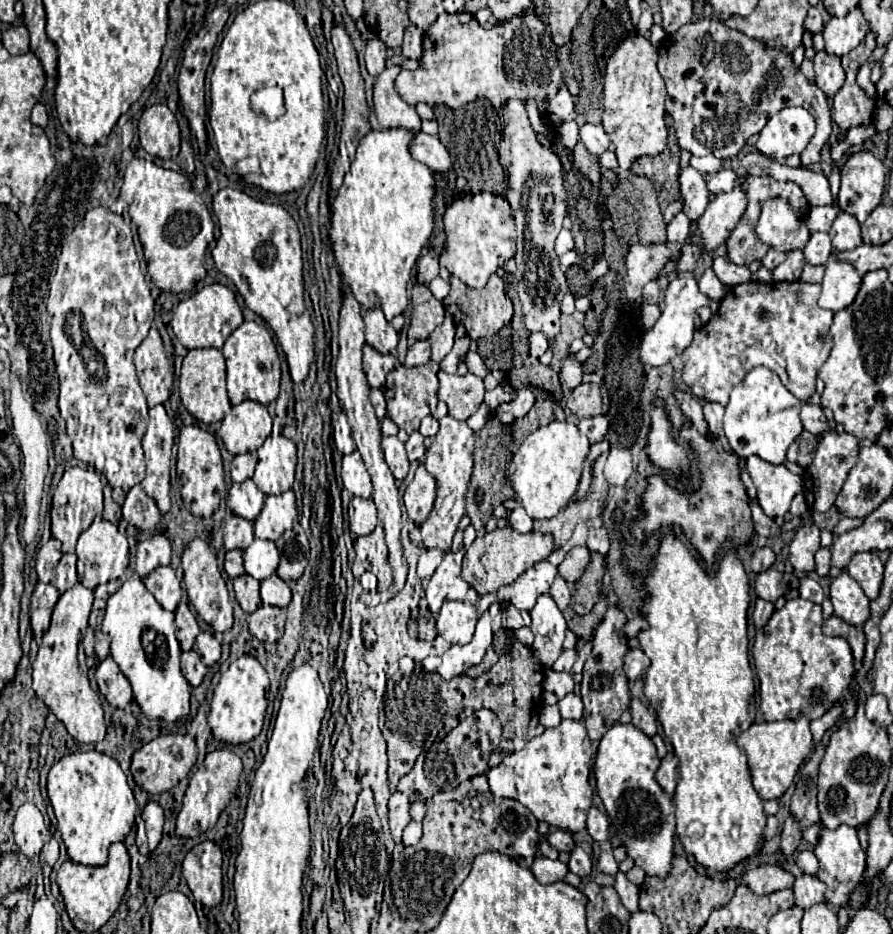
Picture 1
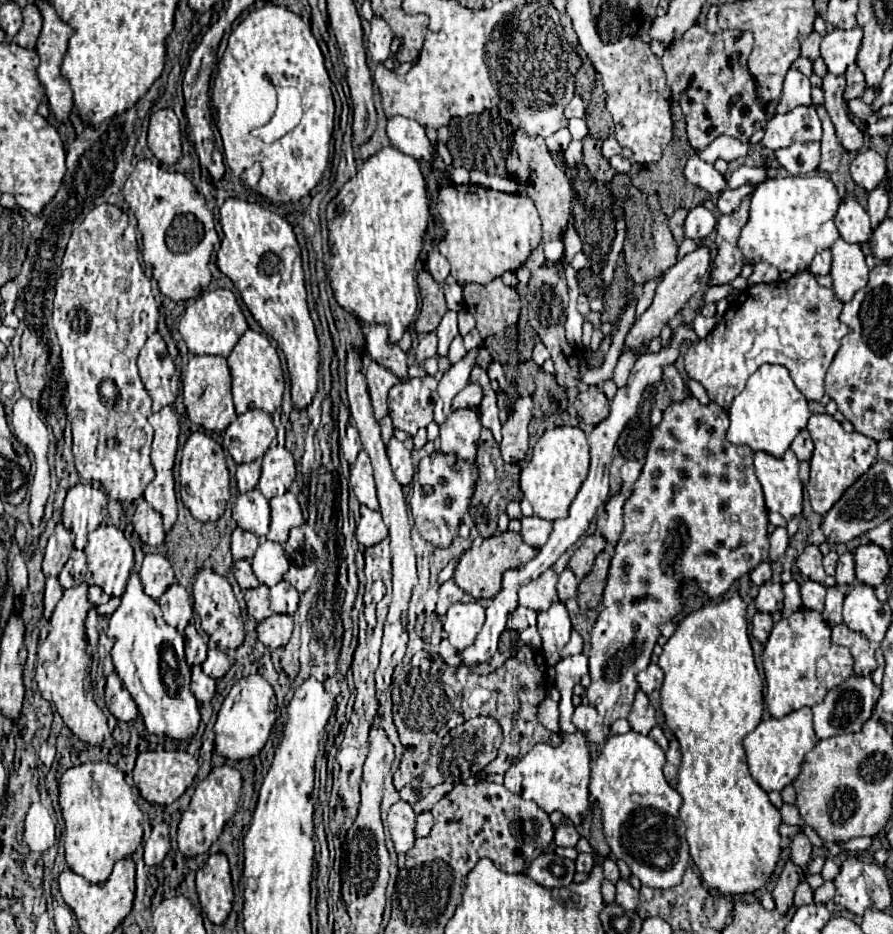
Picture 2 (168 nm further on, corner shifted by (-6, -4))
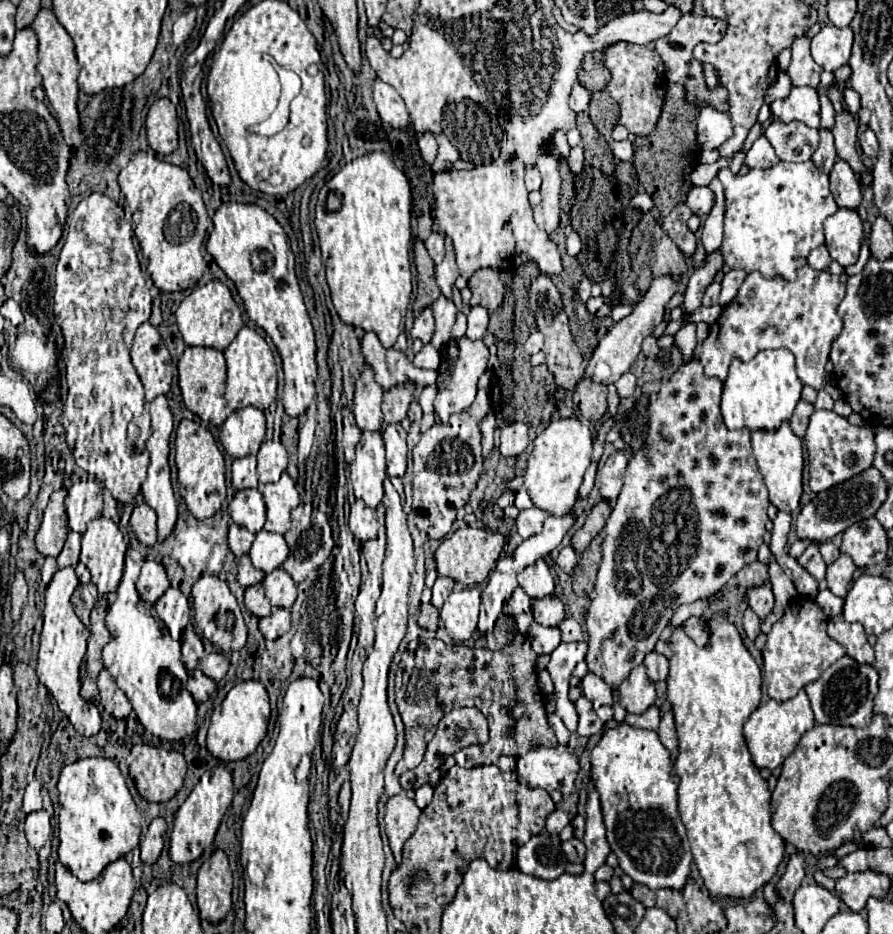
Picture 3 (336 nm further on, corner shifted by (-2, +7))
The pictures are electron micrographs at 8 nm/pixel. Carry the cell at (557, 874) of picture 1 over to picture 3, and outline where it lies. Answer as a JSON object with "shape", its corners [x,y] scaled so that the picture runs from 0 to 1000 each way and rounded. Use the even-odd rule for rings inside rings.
{"shape":[[[611,891],[596,895],[578,914],[580,931],[609,942],[620,942],[632,936],[634,925],[636,921],[629,912],[627,897]]]}

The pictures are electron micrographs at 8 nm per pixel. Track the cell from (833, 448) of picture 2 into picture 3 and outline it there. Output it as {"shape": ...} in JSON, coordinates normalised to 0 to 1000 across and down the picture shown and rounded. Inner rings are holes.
{"shape":[[[914,439],[907,445],[900,475],[907,495],[907,522],[912,529],[927,525],[974,501],[981,482],[979,463],[974,456],[954,456],[945,445],[938,445],[932,439]]]}

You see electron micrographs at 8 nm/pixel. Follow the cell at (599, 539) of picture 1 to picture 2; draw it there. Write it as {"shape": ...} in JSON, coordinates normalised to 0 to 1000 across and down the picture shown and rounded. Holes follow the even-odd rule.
{"shape":[[[692,526],[688,532],[681,534],[674,551],[670,554],[670,566],[685,584],[692,579],[692,573],[697,571],[697,539],[699,528]]]}

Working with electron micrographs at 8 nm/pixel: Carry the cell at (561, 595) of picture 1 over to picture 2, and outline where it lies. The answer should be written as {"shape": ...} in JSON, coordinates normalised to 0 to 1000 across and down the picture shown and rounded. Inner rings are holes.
{"shape":[[[634,607],[627,618],[625,618],[625,639],[627,643],[634,643],[638,639],[645,639],[645,631],[647,631],[647,620],[645,616]]]}

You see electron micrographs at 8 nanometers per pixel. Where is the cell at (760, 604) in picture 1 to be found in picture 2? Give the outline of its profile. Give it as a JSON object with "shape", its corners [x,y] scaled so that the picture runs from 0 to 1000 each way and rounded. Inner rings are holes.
{"shape":[[[847,656],[842,663],[842,682],[856,691],[862,680],[862,673],[865,673],[865,661],[858,656]]]}

